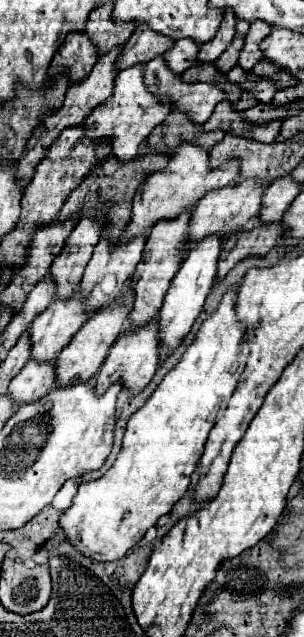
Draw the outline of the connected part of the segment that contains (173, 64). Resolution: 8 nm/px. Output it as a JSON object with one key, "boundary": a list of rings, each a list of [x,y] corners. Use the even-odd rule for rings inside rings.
{"boundary":[[[185,39],[185,41],[177,41],[163,57],[165,57],[167,67],[175,75],[181,75],[185,69],[189,69],[191,65],[195,65],[197,53],[199,53],[199,47],[193,45],[193,41]]]}

